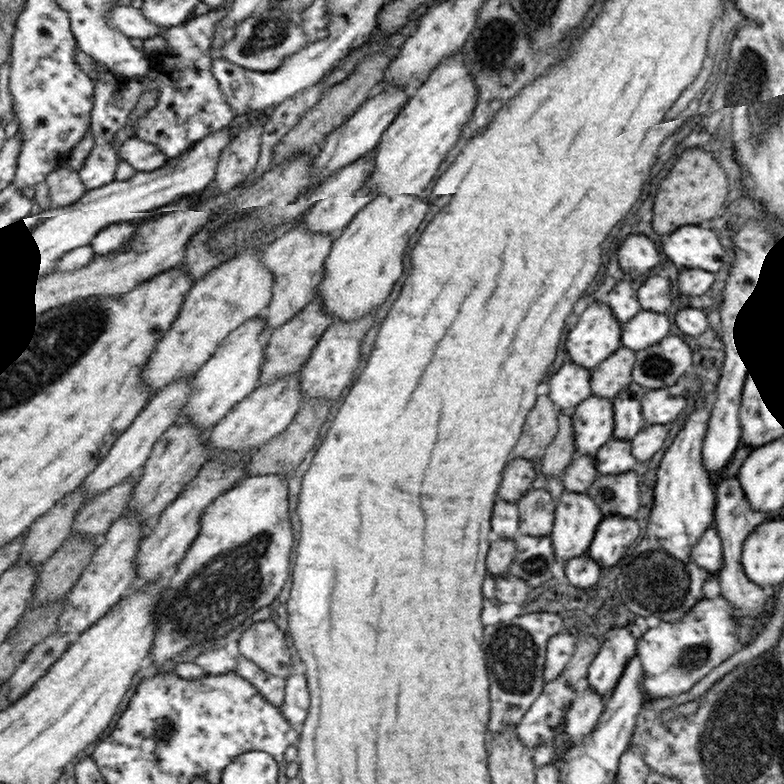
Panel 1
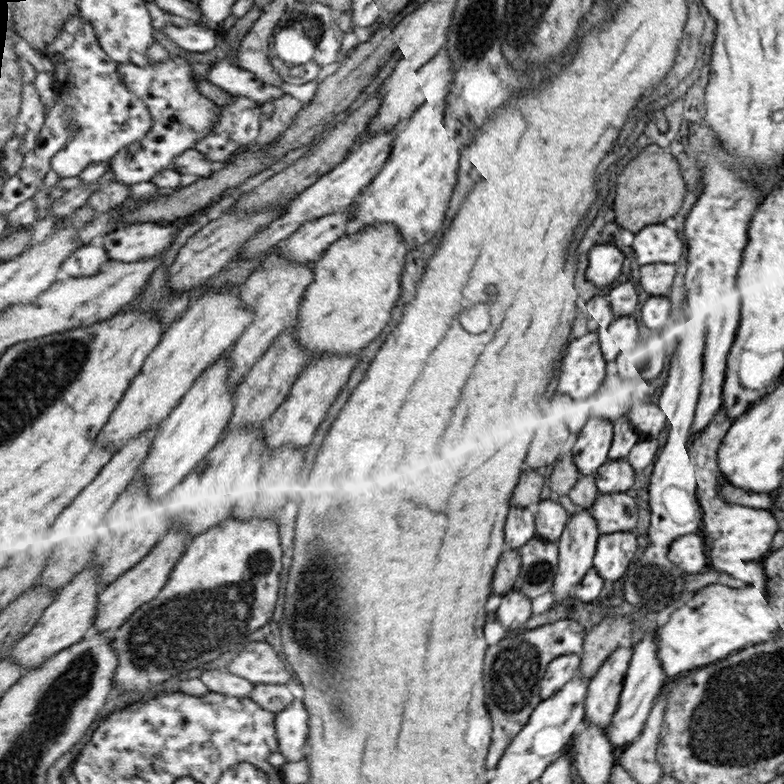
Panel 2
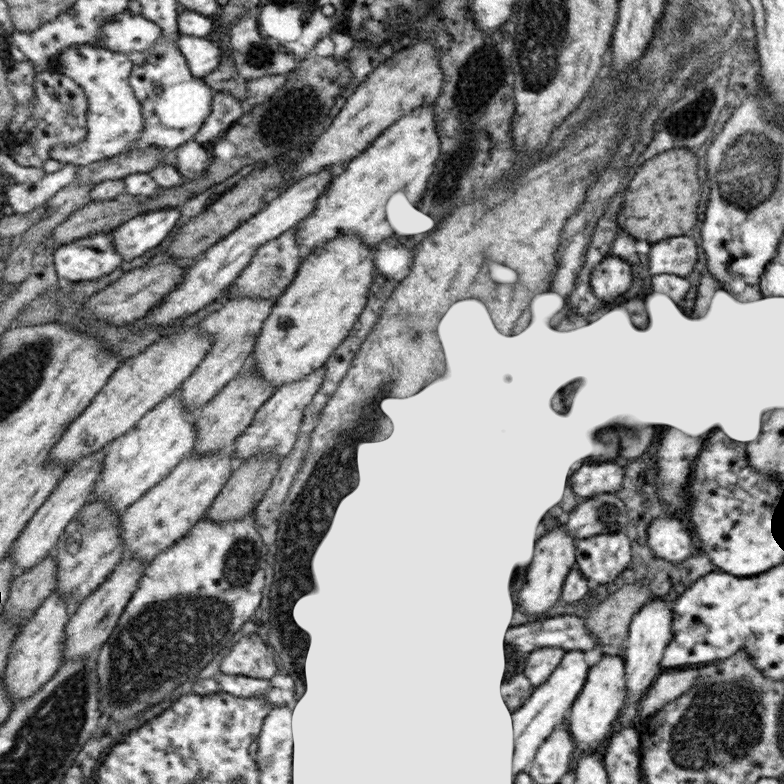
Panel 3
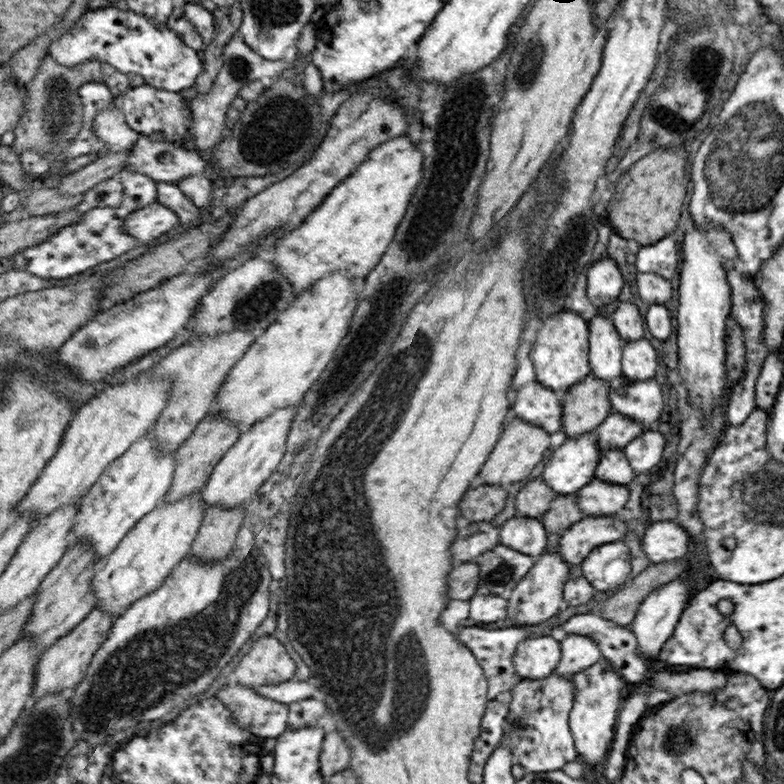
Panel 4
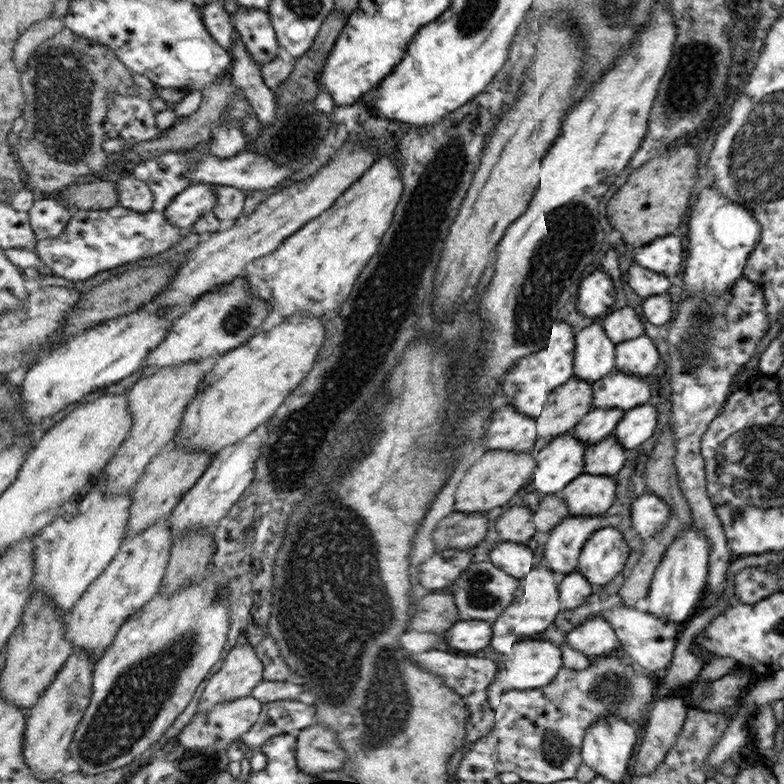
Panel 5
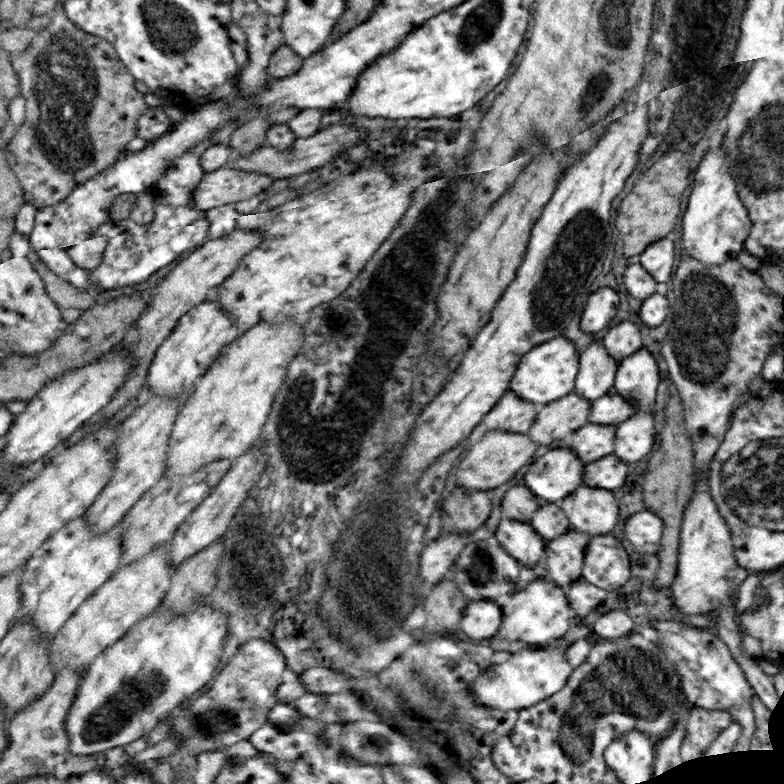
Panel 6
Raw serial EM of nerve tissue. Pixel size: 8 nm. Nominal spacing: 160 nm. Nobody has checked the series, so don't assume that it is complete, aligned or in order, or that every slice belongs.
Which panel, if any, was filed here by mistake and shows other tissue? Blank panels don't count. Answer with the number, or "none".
none

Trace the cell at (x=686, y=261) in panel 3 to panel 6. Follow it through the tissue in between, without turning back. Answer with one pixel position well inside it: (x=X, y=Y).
(x=659, y=261)

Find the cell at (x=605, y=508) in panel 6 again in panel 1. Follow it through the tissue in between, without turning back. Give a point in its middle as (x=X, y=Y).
(x=616, y=459)

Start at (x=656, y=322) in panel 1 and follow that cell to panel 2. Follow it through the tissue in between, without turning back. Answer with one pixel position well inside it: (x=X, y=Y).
(x=622, y=334)

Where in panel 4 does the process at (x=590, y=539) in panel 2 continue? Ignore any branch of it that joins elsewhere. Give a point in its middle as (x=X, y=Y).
(x=537, y=596)

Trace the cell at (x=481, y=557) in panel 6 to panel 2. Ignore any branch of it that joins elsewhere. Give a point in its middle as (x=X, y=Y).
(x=538, y=564)

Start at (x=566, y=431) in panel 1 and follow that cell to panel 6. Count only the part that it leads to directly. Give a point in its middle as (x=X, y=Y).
(x=519, y=504)

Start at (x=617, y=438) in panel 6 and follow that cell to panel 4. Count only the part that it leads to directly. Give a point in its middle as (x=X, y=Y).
(x=644, y=454)

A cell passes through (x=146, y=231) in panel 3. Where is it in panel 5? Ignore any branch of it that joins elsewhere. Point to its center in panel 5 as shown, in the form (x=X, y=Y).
(x=199, y=199)

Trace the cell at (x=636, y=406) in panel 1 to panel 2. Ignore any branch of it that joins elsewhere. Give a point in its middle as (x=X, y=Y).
(x=625, y=436)

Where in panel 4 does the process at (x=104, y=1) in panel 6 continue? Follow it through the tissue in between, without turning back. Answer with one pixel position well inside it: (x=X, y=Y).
(x=131, y=42)

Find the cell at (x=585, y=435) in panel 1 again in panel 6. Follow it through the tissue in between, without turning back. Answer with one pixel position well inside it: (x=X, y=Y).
(x=558, y=473)

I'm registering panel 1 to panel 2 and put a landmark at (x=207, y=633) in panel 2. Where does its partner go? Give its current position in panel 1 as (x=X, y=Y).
(x=214, y=621)

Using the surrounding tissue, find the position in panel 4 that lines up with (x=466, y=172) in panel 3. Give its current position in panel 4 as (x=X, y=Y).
(x=462, y=177)

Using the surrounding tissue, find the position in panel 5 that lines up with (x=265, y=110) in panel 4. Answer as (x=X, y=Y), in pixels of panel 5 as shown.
(x=284, y=109)

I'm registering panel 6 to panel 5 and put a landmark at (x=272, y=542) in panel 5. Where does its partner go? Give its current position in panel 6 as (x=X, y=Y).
(x=301, y=529)

